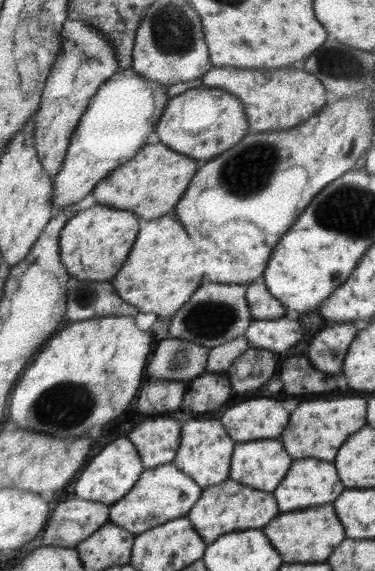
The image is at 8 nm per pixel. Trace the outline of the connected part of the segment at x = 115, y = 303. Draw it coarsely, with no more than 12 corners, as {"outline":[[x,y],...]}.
{"outline":[[71,282],[67,318],[135,316],[107,282]]}

